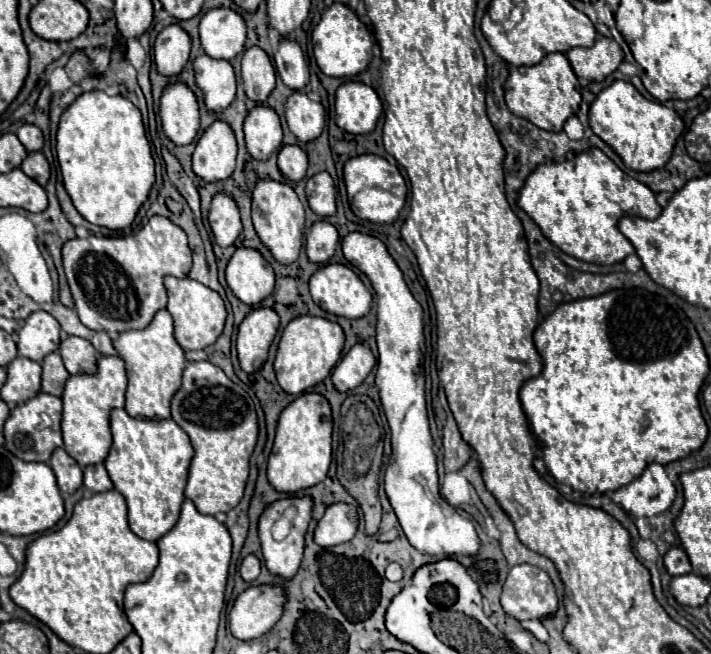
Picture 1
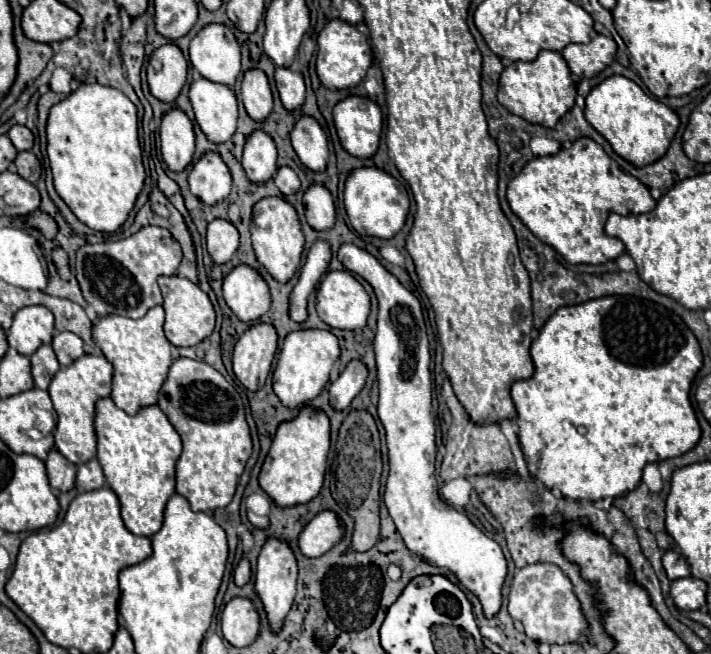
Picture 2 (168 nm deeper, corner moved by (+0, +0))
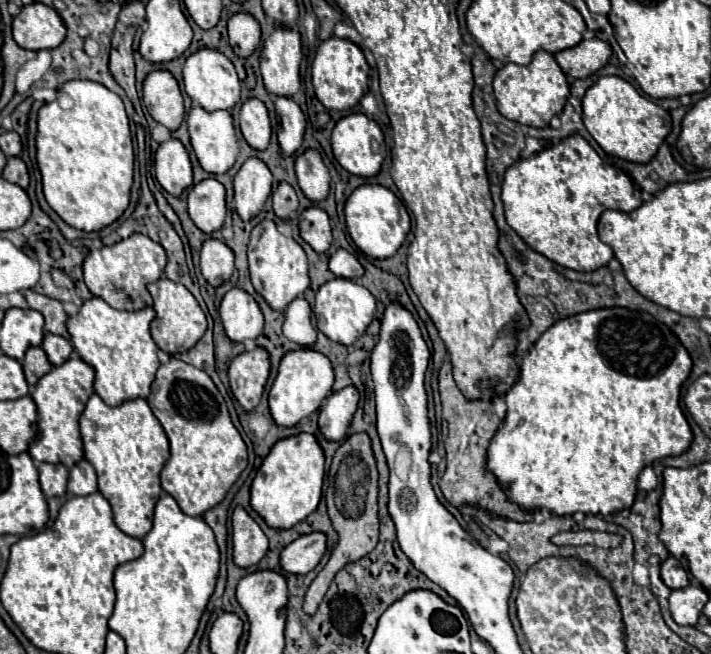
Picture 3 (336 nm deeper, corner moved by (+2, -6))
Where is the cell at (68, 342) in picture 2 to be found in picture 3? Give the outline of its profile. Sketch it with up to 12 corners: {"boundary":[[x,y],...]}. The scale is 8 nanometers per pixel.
{"boundary":[[46,334],[42,348],[52,366],[70,358],[72,344],[56,334]]}

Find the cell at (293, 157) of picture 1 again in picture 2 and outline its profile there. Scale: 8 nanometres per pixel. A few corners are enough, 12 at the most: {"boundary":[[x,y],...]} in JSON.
{"boundary":[[290,166],[278,168],[274,182],[284,196],[300,188]]}

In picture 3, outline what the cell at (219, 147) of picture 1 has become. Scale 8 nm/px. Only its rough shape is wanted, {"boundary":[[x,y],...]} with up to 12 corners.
{"boundary":[[214,178],[188,194],[188,214],[204,234],[226,216],[224,186]]}

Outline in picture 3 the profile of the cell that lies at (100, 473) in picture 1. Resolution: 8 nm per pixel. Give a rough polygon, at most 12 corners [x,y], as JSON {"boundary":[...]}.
{"boundary":[[80,460],[70,468],[68,492],[86,496],[98,490],[94,468]]}

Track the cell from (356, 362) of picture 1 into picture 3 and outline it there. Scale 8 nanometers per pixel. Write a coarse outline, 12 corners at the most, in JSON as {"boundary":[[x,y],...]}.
{"boundary":[[348,386],[324,400],[318,428],[328,442],[346,438],[358,408]]}

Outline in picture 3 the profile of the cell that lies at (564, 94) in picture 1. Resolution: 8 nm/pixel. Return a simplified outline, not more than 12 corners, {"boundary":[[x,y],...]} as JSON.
{"boundary":[[552,54],[494,76],[498,112],[548,126],[570,94]]}

